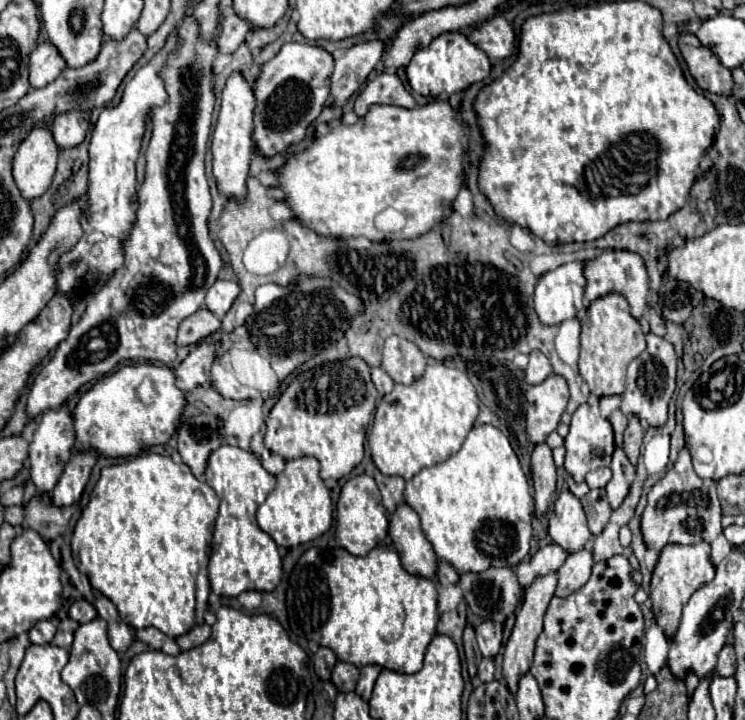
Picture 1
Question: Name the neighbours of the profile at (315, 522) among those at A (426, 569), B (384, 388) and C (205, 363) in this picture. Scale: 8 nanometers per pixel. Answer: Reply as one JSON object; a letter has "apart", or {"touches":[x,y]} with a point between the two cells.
{"A":"apart","B":"apart","C":"apart"}

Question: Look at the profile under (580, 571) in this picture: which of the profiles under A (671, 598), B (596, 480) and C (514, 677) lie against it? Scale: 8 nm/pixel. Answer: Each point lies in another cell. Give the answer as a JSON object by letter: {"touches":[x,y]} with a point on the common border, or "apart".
{"A":"apart","B":"apart","C":{"touches":[556,584]}}

